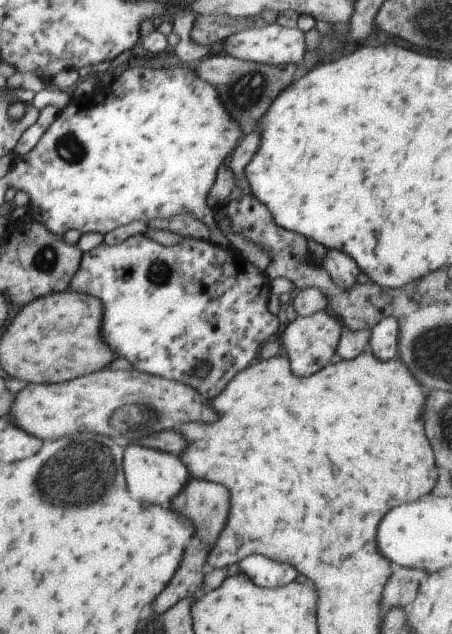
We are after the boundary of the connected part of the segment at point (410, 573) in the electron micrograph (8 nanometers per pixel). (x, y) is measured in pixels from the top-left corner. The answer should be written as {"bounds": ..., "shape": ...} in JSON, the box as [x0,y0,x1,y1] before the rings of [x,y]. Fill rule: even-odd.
{"bounds":[381,566,427,613],"shape":[[[394,566],[393,574],[388,578],[381,598],[381,610],[386,613],[391,608],[405,608],[413,602],[415,590],[419,588],[421,580],[425,580],[427,572],[423,569]]]}

